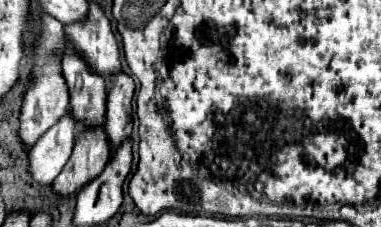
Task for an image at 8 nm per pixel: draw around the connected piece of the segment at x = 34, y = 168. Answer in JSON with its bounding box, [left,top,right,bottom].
[29,116,75,186]

